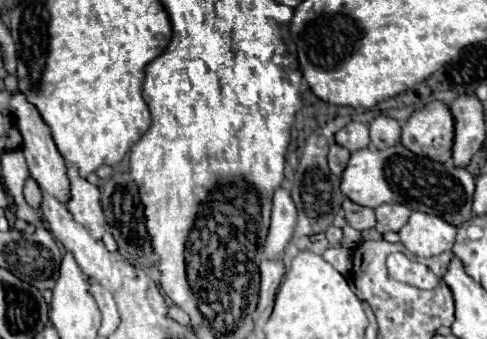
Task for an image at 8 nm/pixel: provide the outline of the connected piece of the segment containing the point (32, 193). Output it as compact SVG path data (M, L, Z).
M28 178L26 186L24 186L24 198L26 198L28 206L30 206L32 210L36 210L38 218L42 218L42 216L40 216L40 202L42 202L42 196L40 196L40 190L38 190L38 186L36 186L36 182L34 182L32 178Z

